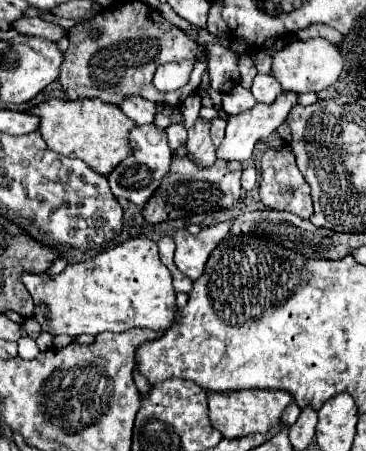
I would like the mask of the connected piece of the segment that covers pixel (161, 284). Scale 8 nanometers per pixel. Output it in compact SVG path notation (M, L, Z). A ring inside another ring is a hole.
M148 237L126 239L96 257L68 265L58 275L22 273L20 281L34 299L34 319L50 335L122 333L134 327L166 331L176 315L172 275L158 257L158 245Z

